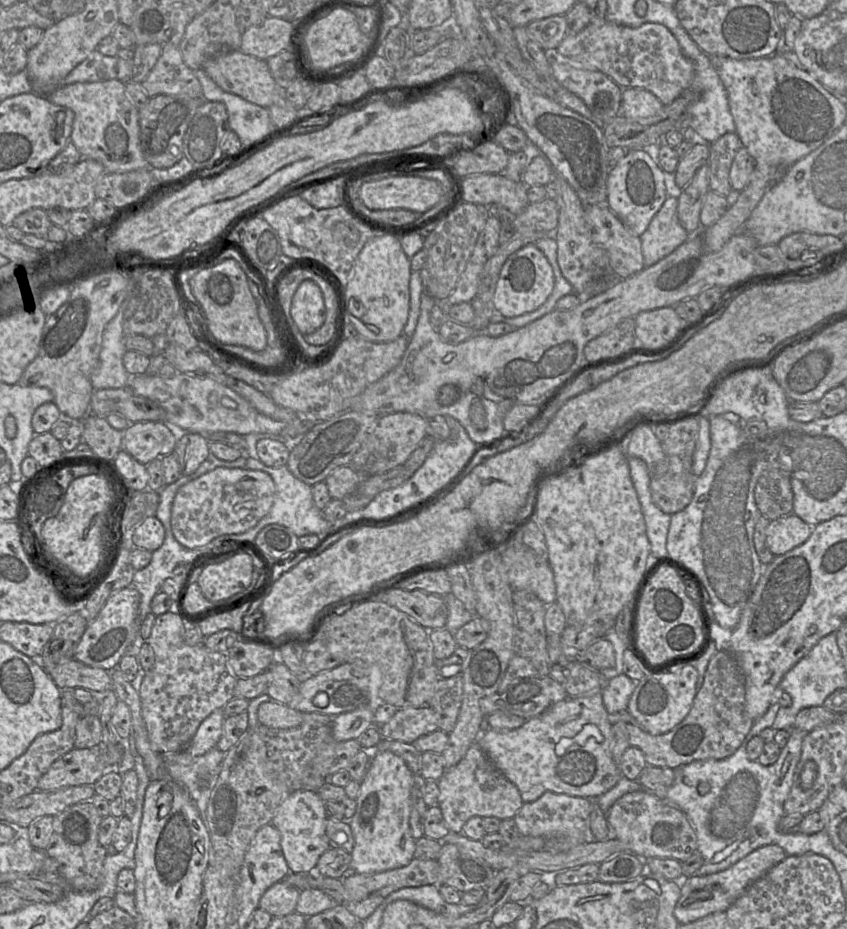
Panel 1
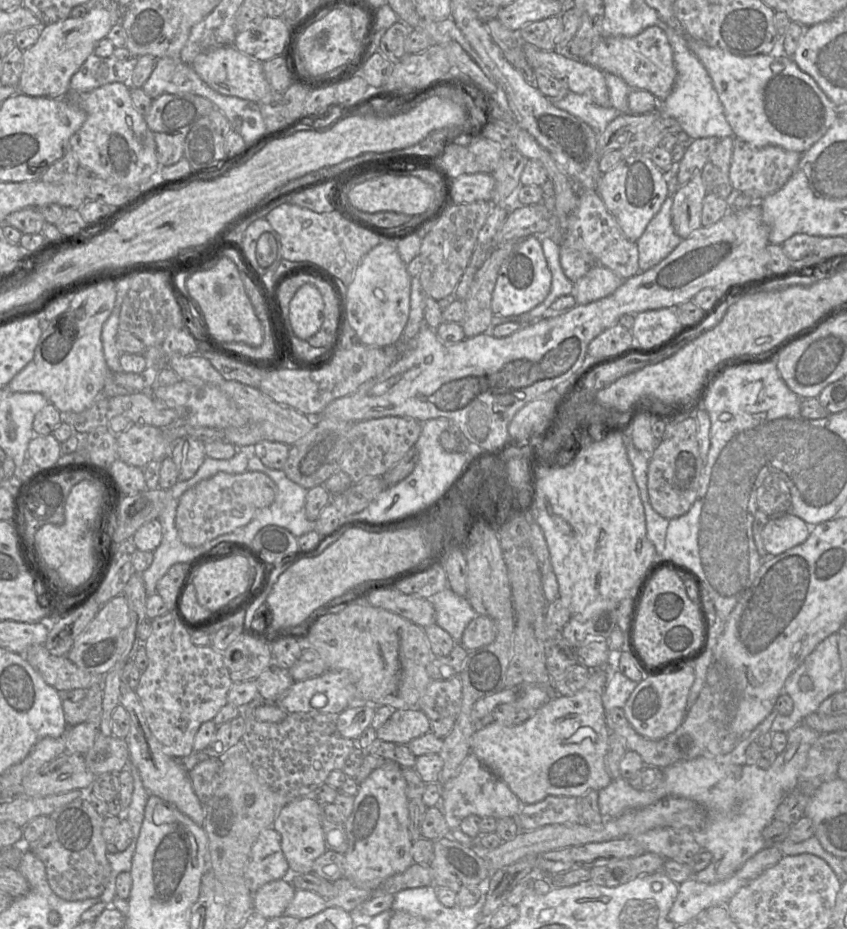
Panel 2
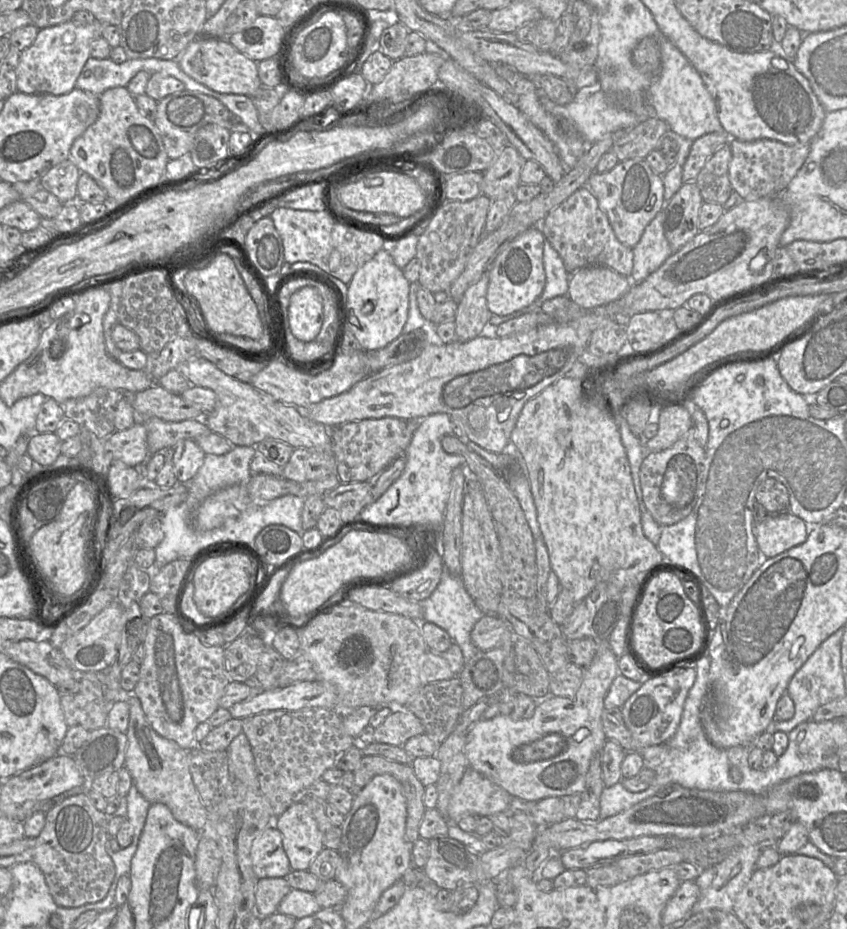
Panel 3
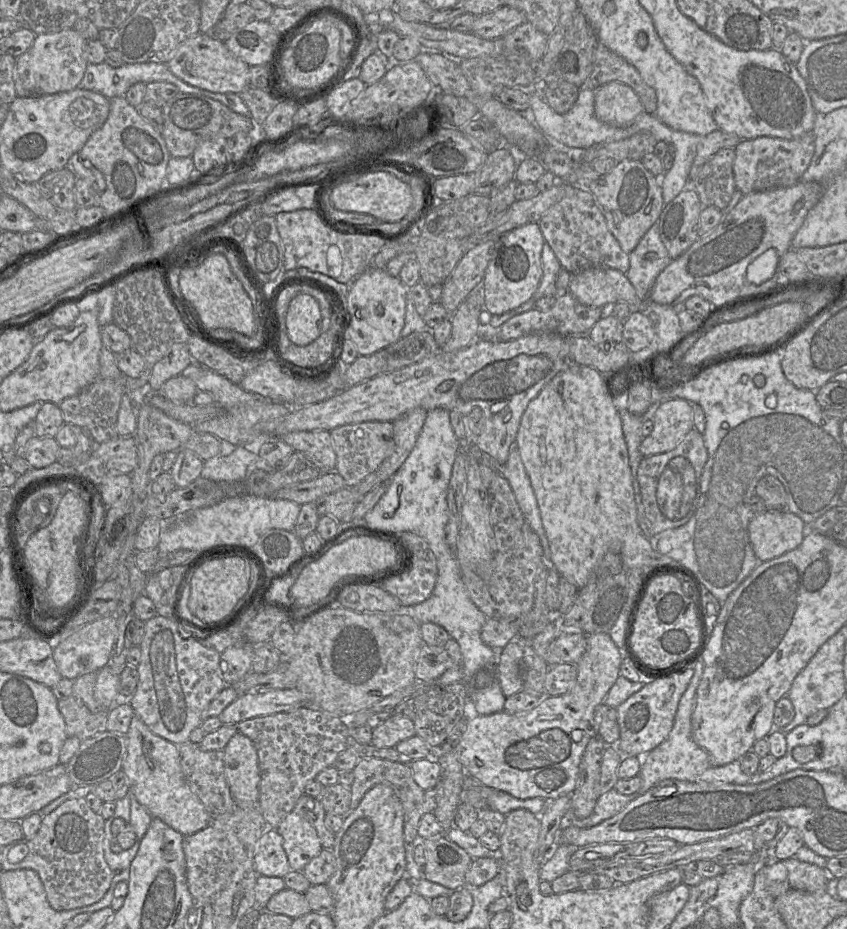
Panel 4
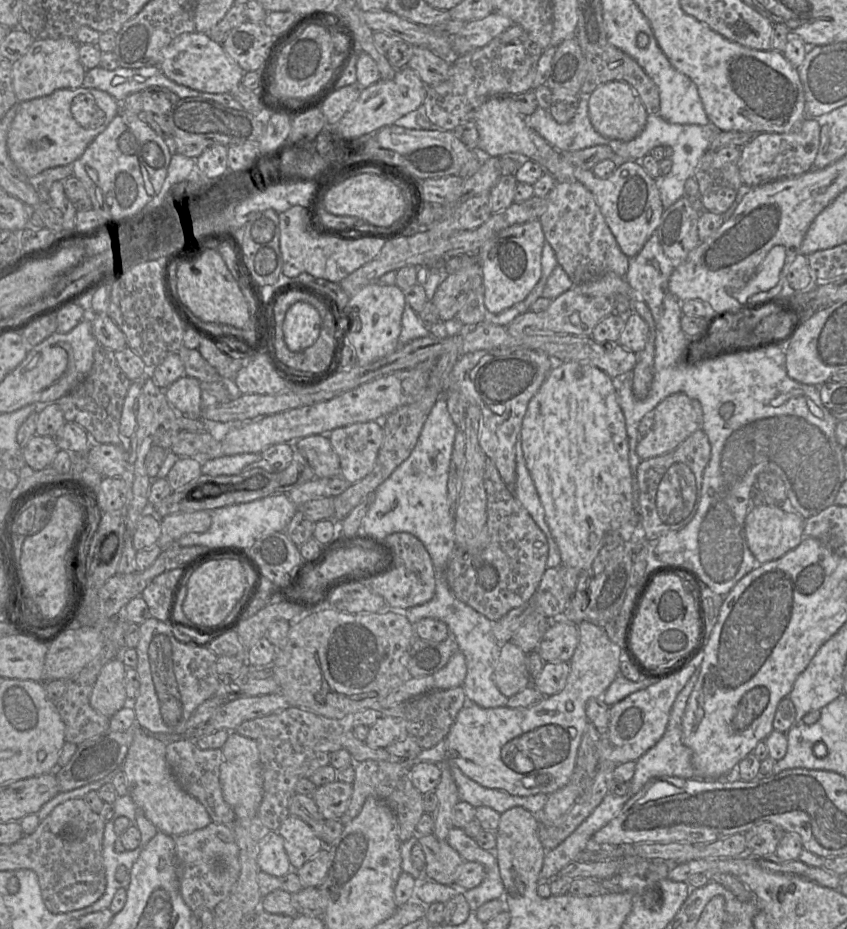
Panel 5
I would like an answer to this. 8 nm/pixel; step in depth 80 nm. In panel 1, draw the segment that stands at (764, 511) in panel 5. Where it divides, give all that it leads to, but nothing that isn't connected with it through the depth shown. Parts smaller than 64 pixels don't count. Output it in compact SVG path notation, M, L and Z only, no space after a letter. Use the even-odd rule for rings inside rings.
M791 513L770 520L766 528L766 544L774 556L780 556L802 545L810 535L810 525Z

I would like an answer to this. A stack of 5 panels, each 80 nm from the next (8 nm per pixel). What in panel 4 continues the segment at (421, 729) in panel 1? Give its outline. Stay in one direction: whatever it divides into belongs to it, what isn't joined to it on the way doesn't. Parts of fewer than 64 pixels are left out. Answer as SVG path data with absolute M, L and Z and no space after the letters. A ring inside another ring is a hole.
M391 714L372 730L371 744L378 747L395 747L399 742L416 735L413 722L404 715Z

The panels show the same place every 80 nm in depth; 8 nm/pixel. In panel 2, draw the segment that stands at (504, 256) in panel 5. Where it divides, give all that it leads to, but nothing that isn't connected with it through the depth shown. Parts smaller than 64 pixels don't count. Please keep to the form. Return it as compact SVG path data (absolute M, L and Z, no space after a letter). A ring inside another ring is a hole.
M531 235L519 241L501 264L492 293L493 315L520 316L541 304L551 289L552 275L543 253L541 241Z

